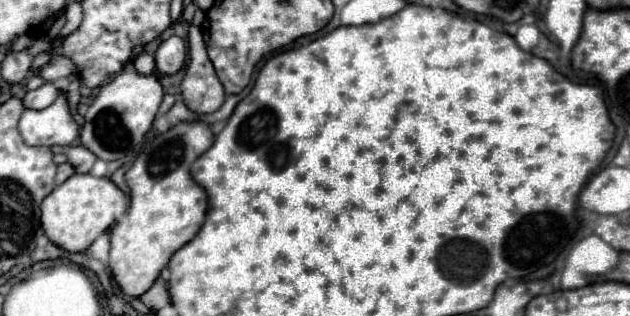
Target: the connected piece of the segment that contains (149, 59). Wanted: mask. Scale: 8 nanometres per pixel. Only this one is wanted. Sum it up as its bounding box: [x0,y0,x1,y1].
[133,53,155,75]

